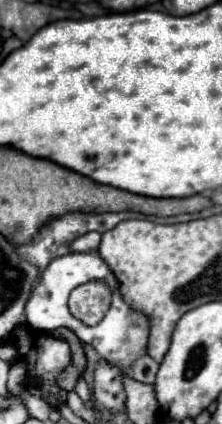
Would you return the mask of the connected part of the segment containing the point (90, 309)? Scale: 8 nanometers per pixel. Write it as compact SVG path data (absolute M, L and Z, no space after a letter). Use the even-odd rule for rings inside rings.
M89 281L79 285L69 295L69 311L73 317L95 325L103 319L111 303L111 289L103 281Z

